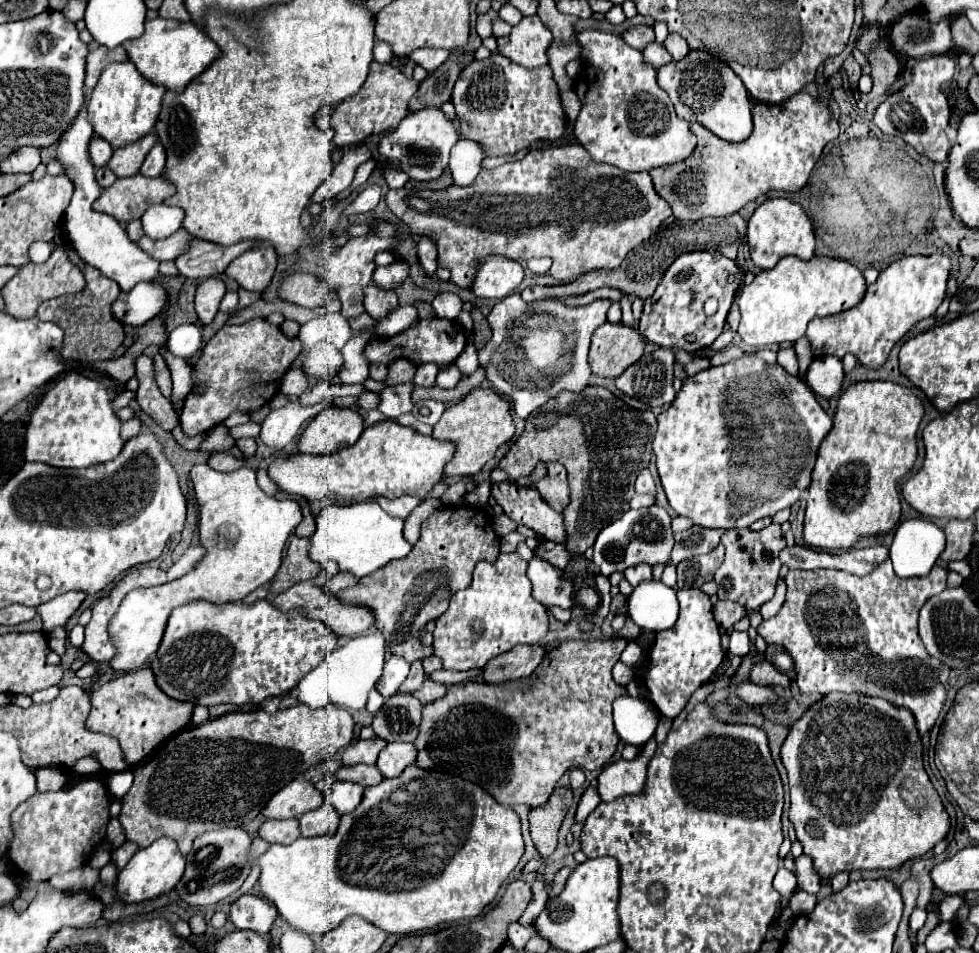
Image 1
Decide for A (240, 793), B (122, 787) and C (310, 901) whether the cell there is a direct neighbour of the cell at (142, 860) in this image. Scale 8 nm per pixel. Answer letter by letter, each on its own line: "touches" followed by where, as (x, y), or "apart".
A: touches (168, 838)
B: apart
C: apart

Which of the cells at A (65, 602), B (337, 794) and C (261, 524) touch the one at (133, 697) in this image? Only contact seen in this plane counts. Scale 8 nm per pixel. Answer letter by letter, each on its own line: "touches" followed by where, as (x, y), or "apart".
A: apart
B: apart
C: touches (134, 670)

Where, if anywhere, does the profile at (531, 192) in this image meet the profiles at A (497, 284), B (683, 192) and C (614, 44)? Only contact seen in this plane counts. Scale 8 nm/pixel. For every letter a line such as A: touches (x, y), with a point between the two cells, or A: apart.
A: touches (496, 256)
B: touches (659, 195)
C: touches (608, 163)

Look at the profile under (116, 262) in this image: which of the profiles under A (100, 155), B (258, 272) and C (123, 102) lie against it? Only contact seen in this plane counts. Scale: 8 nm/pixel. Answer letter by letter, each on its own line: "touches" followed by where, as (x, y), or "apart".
A: touches (88, 155)
B: apart
C: touches (88, 121)

